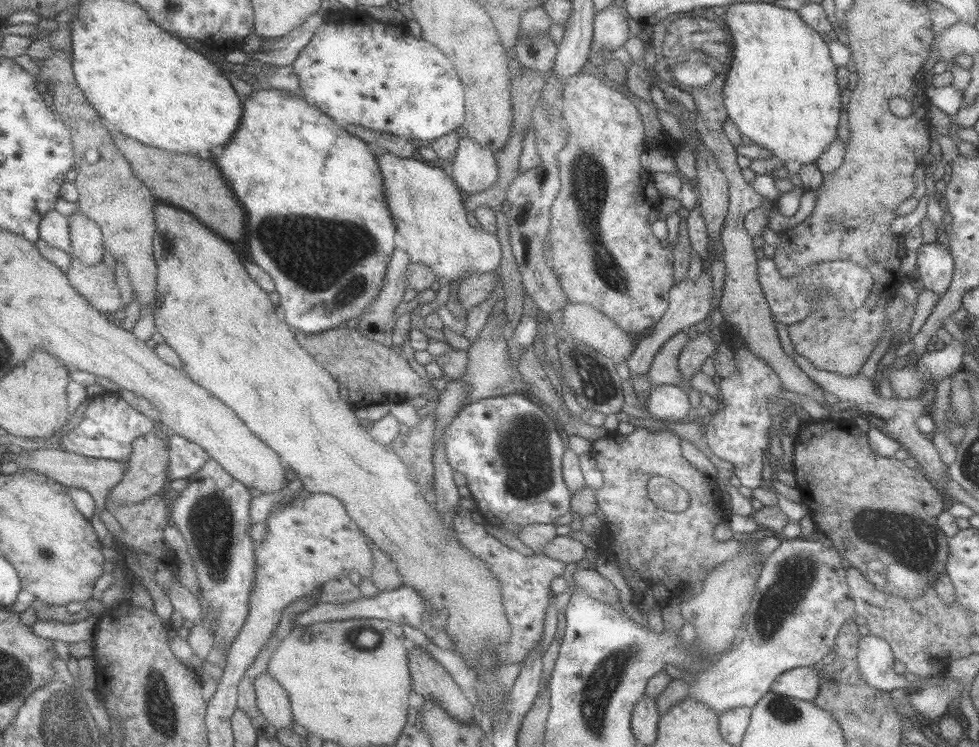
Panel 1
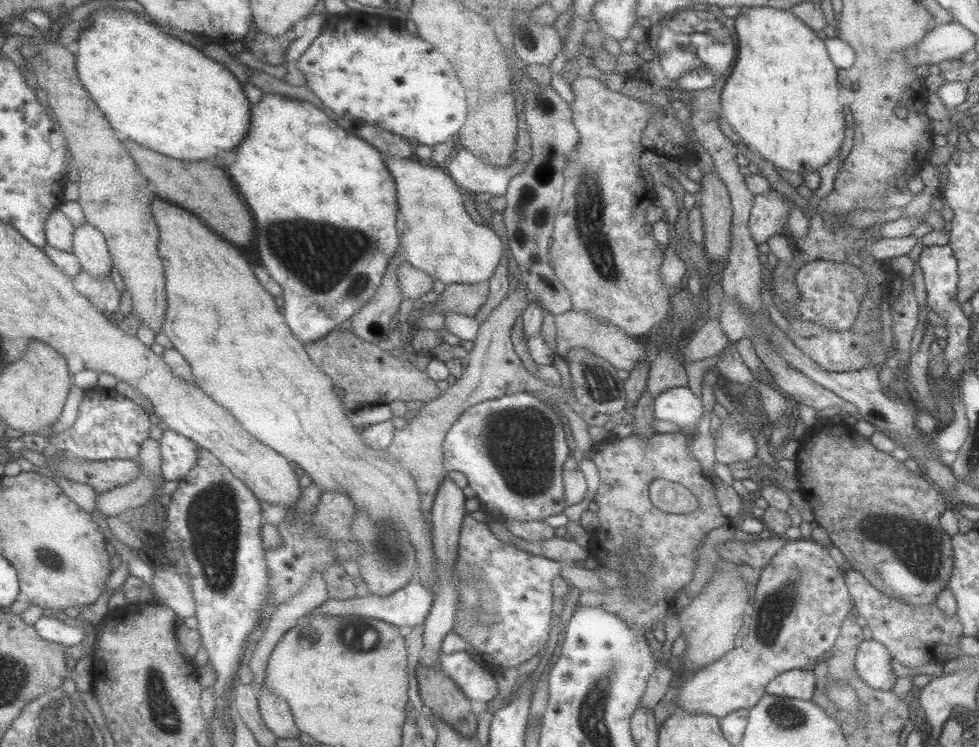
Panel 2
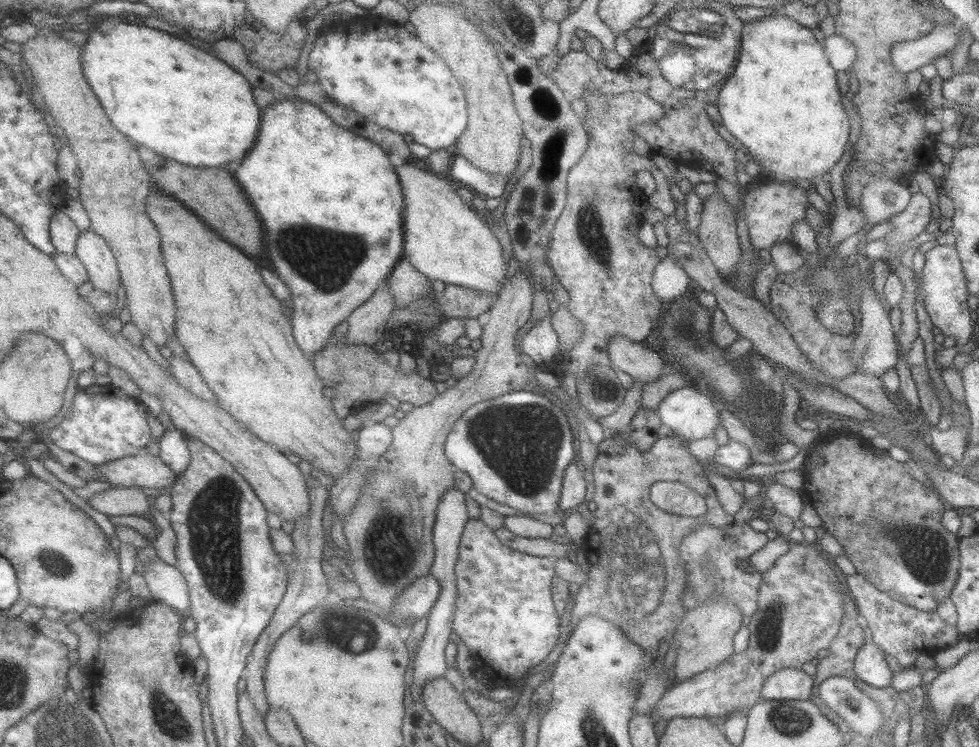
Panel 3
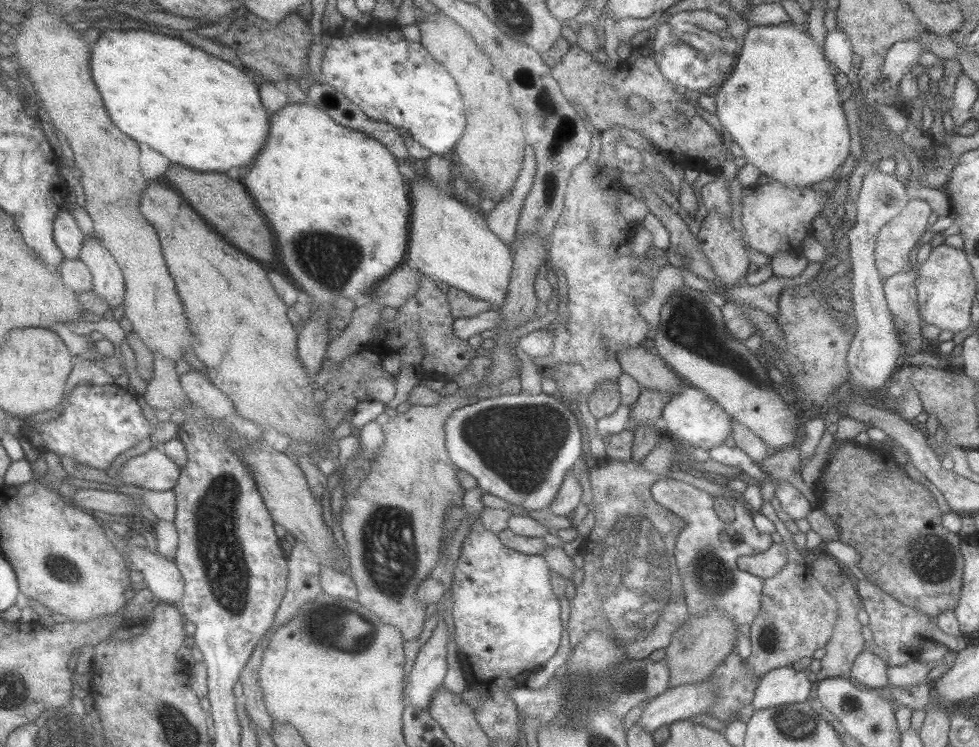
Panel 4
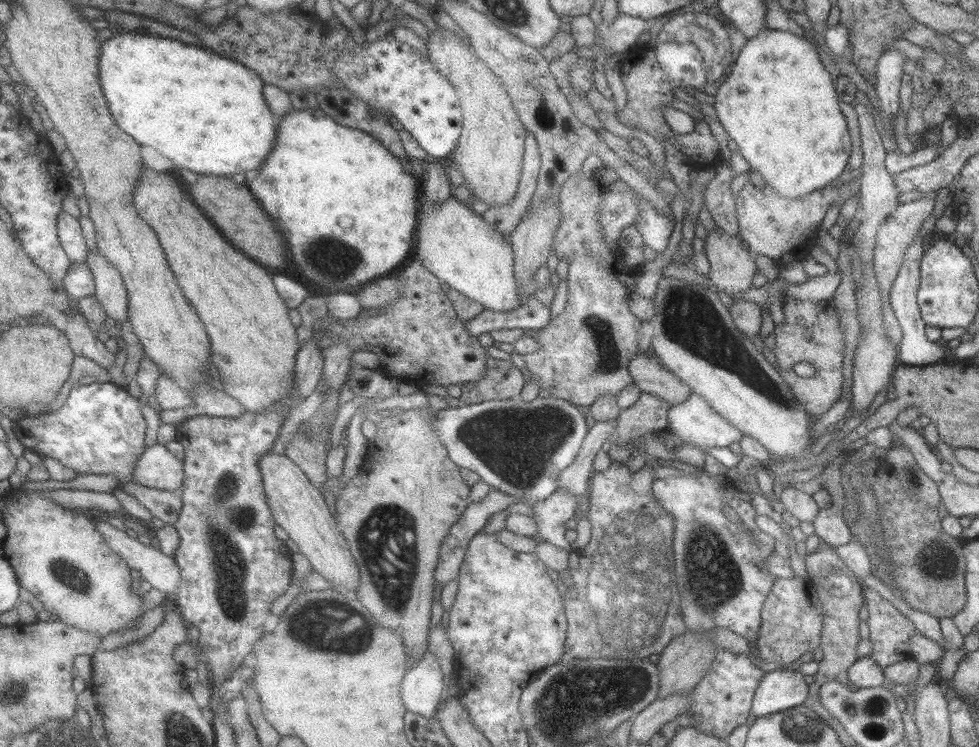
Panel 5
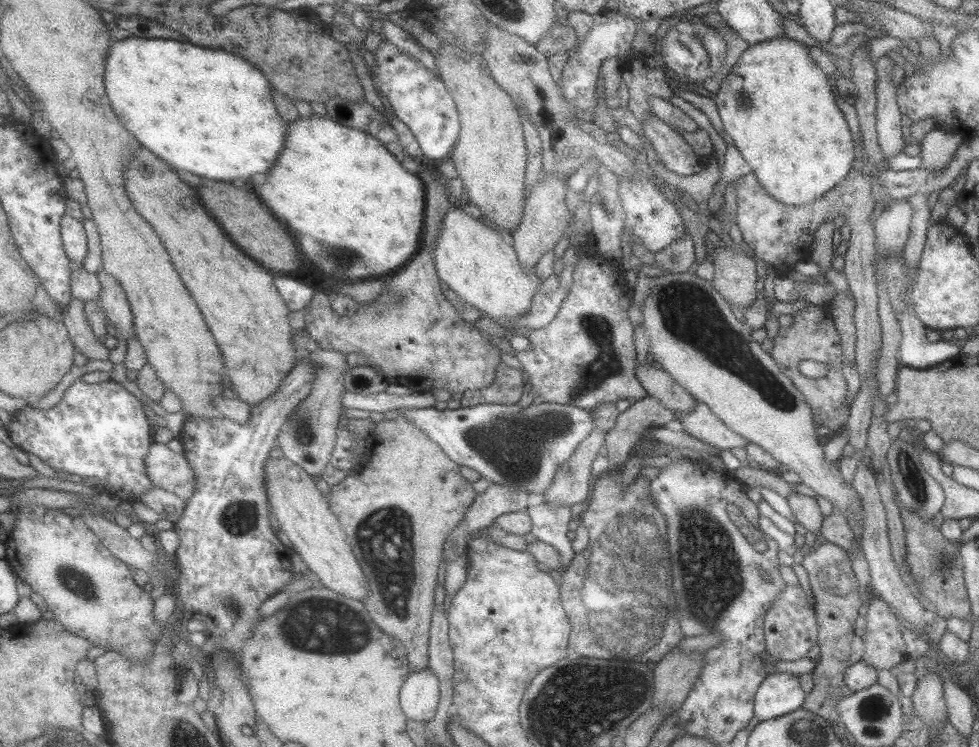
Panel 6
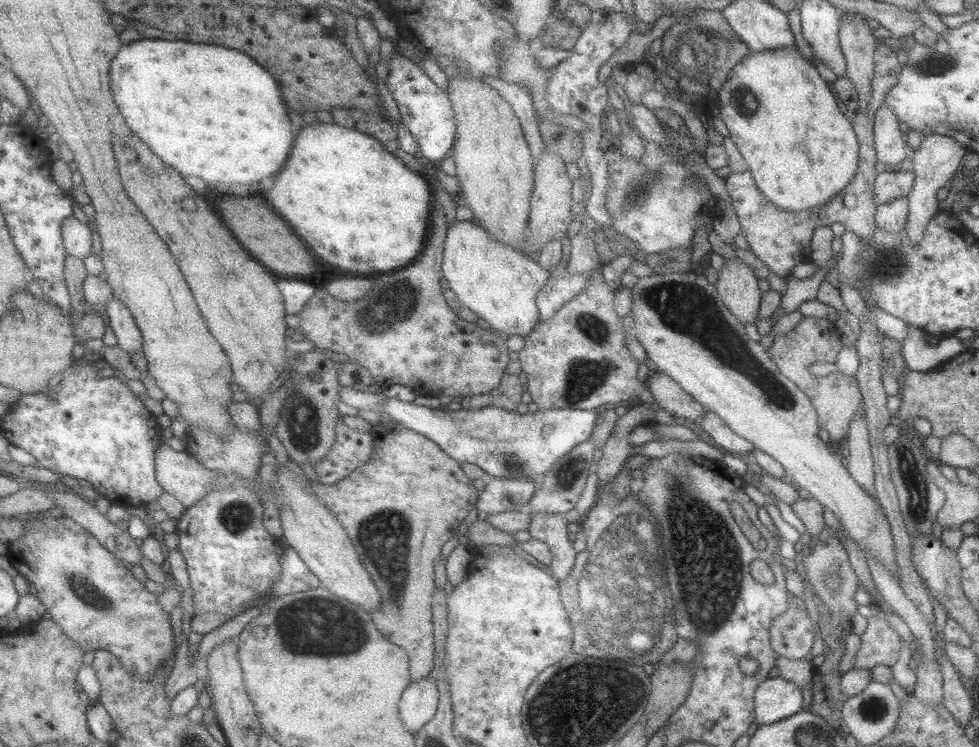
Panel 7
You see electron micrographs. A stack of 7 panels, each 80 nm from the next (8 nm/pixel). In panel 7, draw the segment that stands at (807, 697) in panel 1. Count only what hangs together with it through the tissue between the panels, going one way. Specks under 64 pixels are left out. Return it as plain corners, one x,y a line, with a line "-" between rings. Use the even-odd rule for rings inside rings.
767,677
754,690
754,721
758,726
785,720
801,711
801,689
784,678

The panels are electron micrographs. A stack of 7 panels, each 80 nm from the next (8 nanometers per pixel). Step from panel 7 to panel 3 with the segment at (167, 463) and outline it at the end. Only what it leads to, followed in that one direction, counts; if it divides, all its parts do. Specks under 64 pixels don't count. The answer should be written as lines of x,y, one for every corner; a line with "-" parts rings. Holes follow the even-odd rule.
141,452
138,456
129,456
117,461
96,466
103,477
100,481
107,482
111,487
147,487
149,490
163,488
176,481
177,476
159,456

